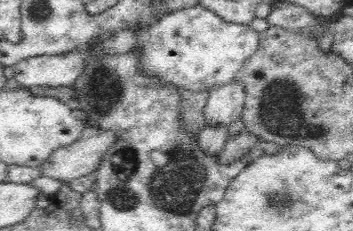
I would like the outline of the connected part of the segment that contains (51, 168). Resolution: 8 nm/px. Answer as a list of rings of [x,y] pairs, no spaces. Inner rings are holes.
[[[115,130],[88,132],[86,136],[76,139],[71,145],[55,150],[54,153],[50,154],[44,162],[41,162],[39,172],[44,176],[48,176],[48,178],[54,178],[64,182],[69,182],[74,180],[74,178],[80,178],[80,176],[90,176],[97,169],[99,162],[104,157],[109,158],[114,152],[113,146],[116,141],[119,142],[119,138],[117,138],[117,132]]]

